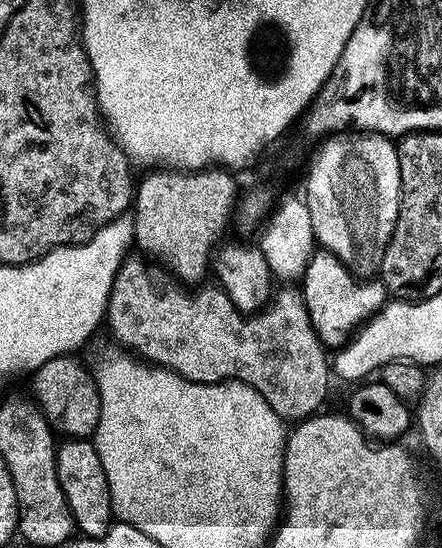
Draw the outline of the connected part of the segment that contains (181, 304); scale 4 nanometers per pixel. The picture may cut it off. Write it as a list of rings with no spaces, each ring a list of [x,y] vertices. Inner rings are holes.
[[[132,253],[125,259],[114,277],[114,285],[108,298],[106,327],[116,334],[121,348],[138,353],[141,360],[156,364],[157,367],[176,371],[181,377],[194,383],[220,383],[224,380],[248,383],[260,391],[270,408],[274,409],[274,413],[285,421],[303,421],[323,408],[320,406],[328,395],[330,355],[316,336],[303,294],[297,288],[296,291],[292,288],[295,286],[281,286],[284,288],[281,291],[279,288],[273,294],[263,311],[248,314],[236,308],[223,287],[200,285],[189,289],[159,266],[151,267],[147,258],[144,260],[139,257],[144,258]]]

